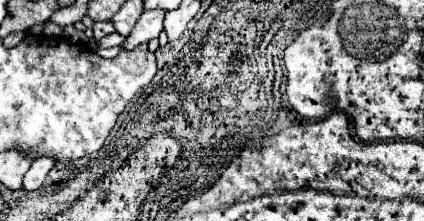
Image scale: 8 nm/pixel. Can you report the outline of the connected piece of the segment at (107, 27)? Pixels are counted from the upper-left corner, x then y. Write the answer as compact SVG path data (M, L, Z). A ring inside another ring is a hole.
M110 20L94 22L92 30L94 30L94 38L96 38L96 40L98 40L98 38L104 38L104 36L108 36L108 34L112 34L112 32L114 32L114 28L112 28L112 22L110 22Z

